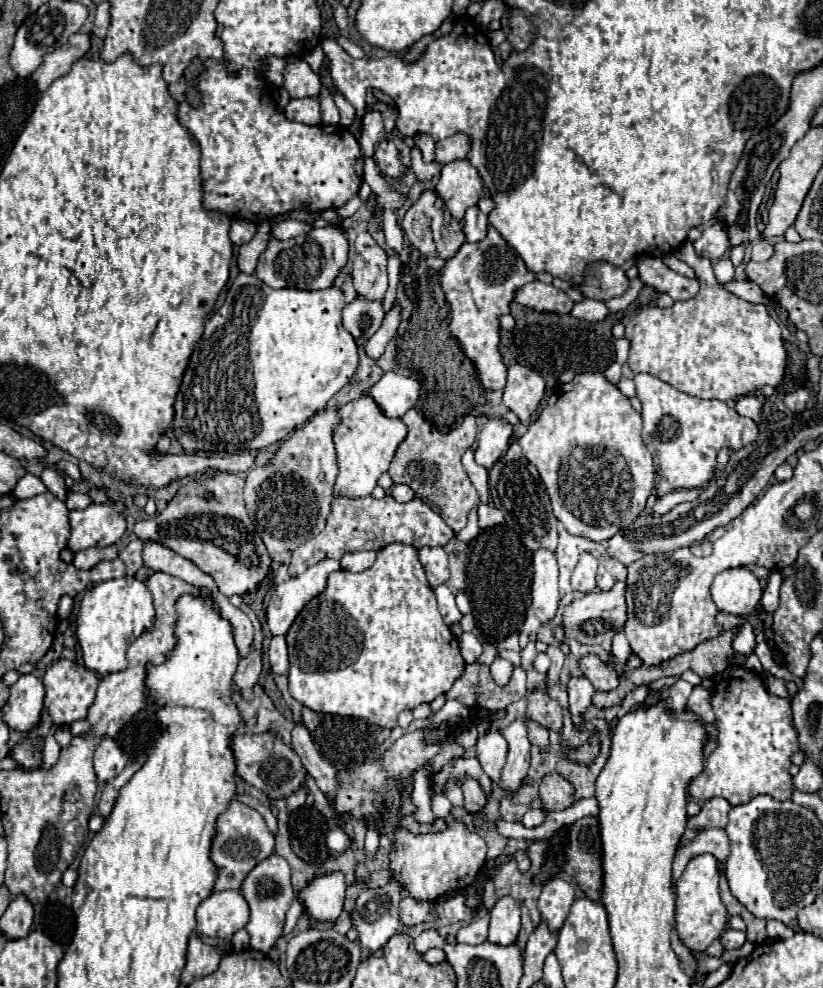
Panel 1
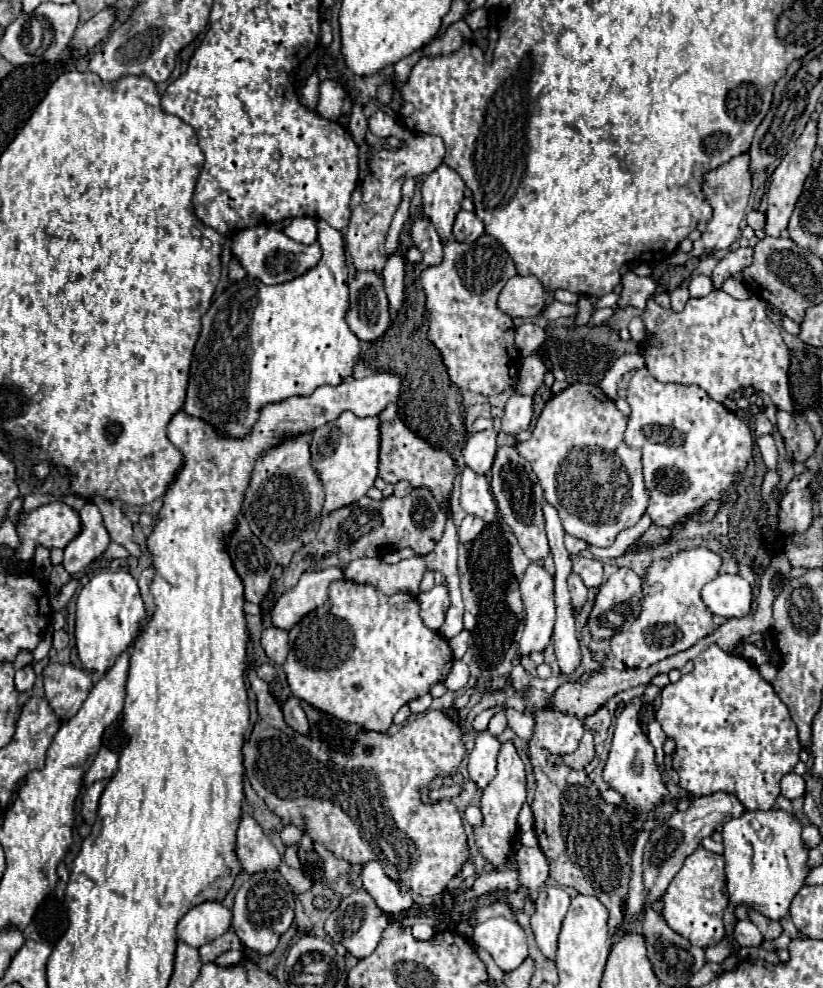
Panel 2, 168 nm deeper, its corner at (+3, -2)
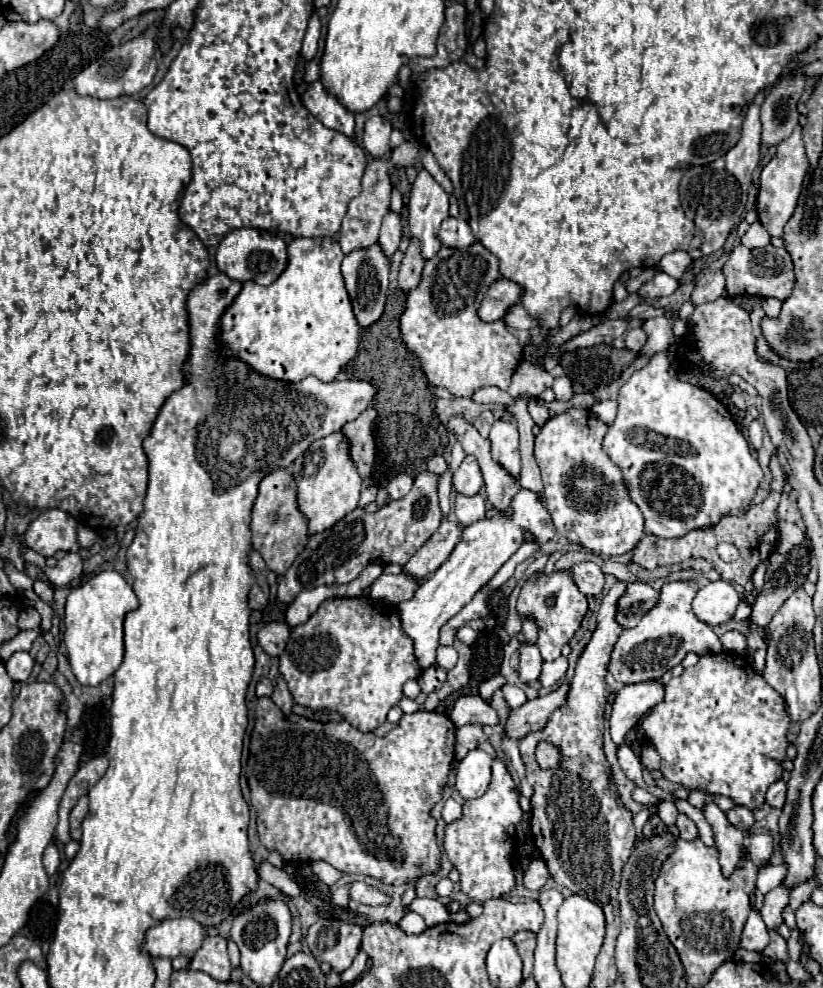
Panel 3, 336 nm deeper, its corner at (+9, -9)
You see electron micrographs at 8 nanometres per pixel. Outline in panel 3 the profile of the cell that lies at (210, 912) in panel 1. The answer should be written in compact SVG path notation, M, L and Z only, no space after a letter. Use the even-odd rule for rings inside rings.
M194 918L164 920L148 930L144 952L152 954L154 958L194 956L194 952L200 950L204 938L206 938L206 926L202 926Z

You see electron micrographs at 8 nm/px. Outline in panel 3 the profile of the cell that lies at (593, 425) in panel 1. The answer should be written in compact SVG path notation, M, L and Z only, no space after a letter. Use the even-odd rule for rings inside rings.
M568 408L552 416L534 440L534 456L542 472L544 502L560 536L584 546L598 556L620 556L632 550L644 536L644 518L638 506L630 500L622 470L610 462L602 450L608 424L586 408ZM592 476L596 488L590 498L584 496L584 482L578 478ZM594 516L594 518L592 518Z

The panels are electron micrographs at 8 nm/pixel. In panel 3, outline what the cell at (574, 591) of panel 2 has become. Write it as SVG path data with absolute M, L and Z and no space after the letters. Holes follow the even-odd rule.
M568 570L554 572L550 576L540 574L536 580L532 578L530 582L524 584L520 598L518 598L518 612L522 616L534 616L536 618L536 624L540 628L538 644L540 644L540 652L542 652L544 662L554 662L556 658L560 658L562 646L568 644L568 640L580 628L580 622L582 622L586 610L588 610L586 596L578 592Z

